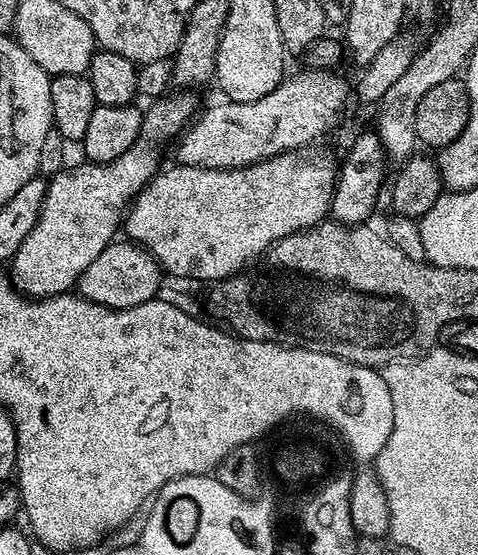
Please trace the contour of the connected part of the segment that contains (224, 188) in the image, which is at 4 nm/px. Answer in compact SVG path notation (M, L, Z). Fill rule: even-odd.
M292 152L290 154L278 154L258 162L252 166L242 166L236 170L218 170L217 168L201 168L200 166L172 165L172 170L160 169L155 177L148 182L147 187L137 195L131 203L121 227L122 233L130 241L136 242L144 250L154 256L164 271L167 270L175 278L196 278L199 282L212 282L218 284L225 278L234 278L236 274L246 271L249 264L262 259L267 249L277 240L281 240L290 234L296 234L298 230L308 230L328 217L331 208L331 198L335 195L335 180L337 177L337 162L334 162L327 154L307 154L311 152Z

